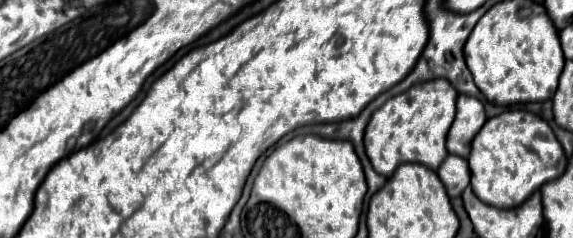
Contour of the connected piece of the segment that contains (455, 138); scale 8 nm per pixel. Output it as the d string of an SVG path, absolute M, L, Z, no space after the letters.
M460 95L458 97L458 115L454 119L454 127L450 127L450 135L448 135L448 143L446 143L450 147L450 153L468 157L472 139L476 137L476 133L482 129L484 123L486 123L484 105L470 95Z

